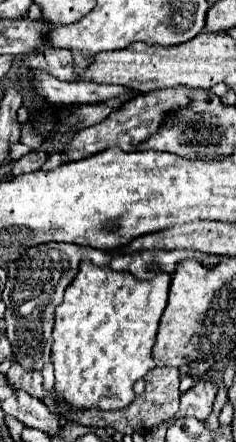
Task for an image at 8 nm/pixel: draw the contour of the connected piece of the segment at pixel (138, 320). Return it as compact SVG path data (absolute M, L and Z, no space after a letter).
M91 261L79 263L79 273L65 289L63 303L55 307L51 357L55 361L55 391L59 397L65 397L65 401L77 409L125 409L125 405L135 399L135 381L139 381L149 369L155 367L151 349L155 343L159 319L167 305L169 283L171 275L163 273L159 267L155 269L153 279L137 279L129 271L113 271L109 265L97 267Z

